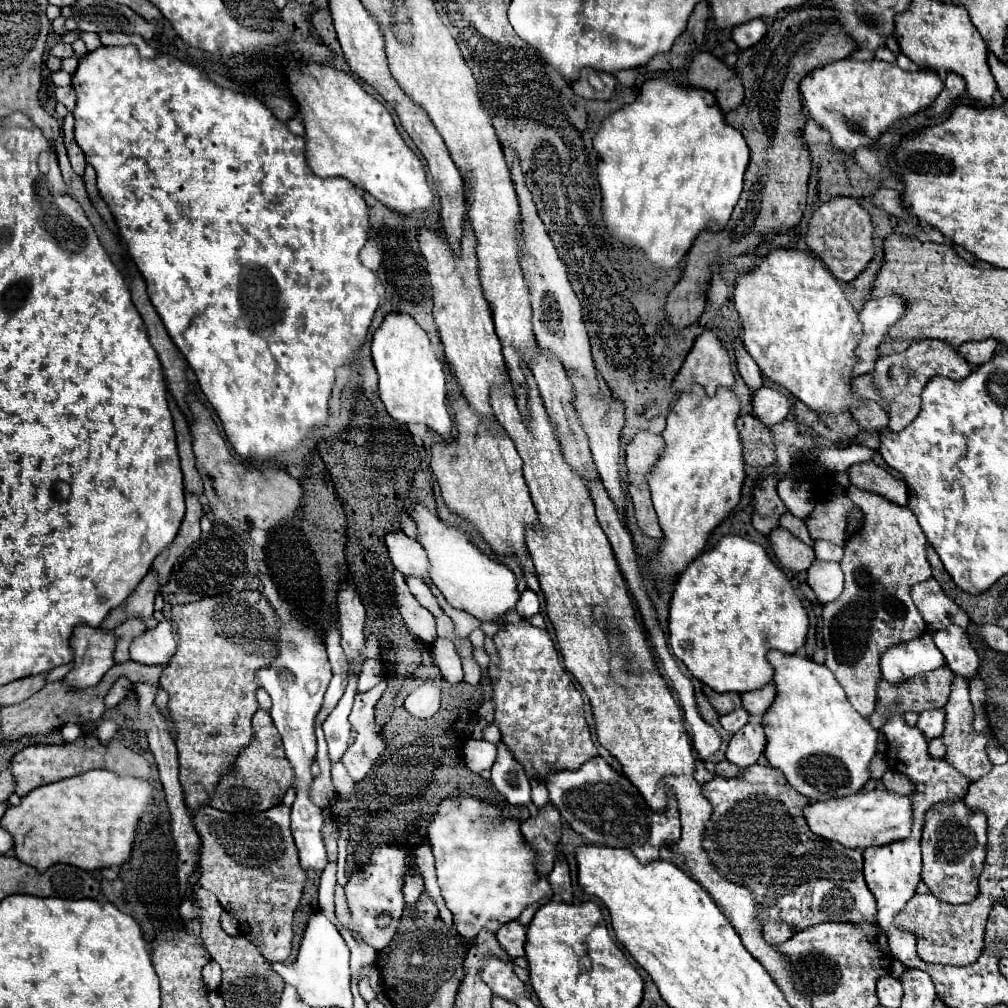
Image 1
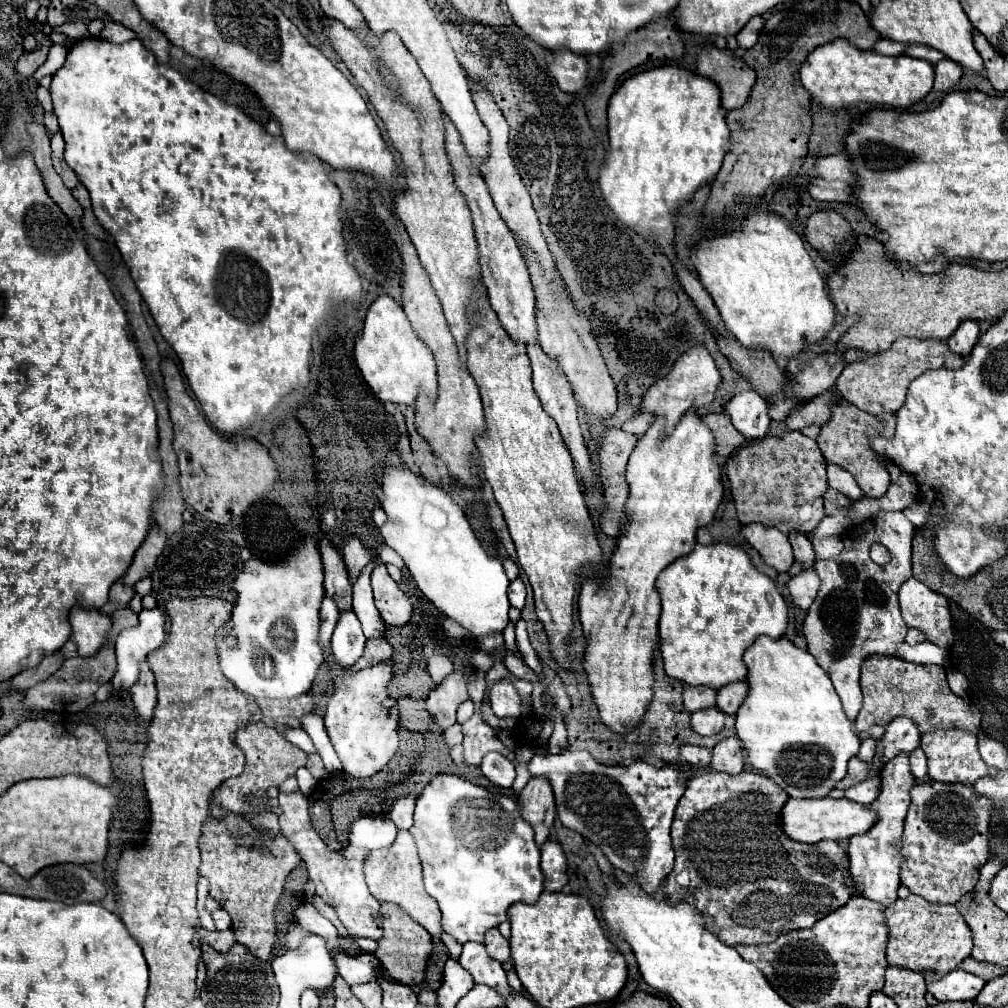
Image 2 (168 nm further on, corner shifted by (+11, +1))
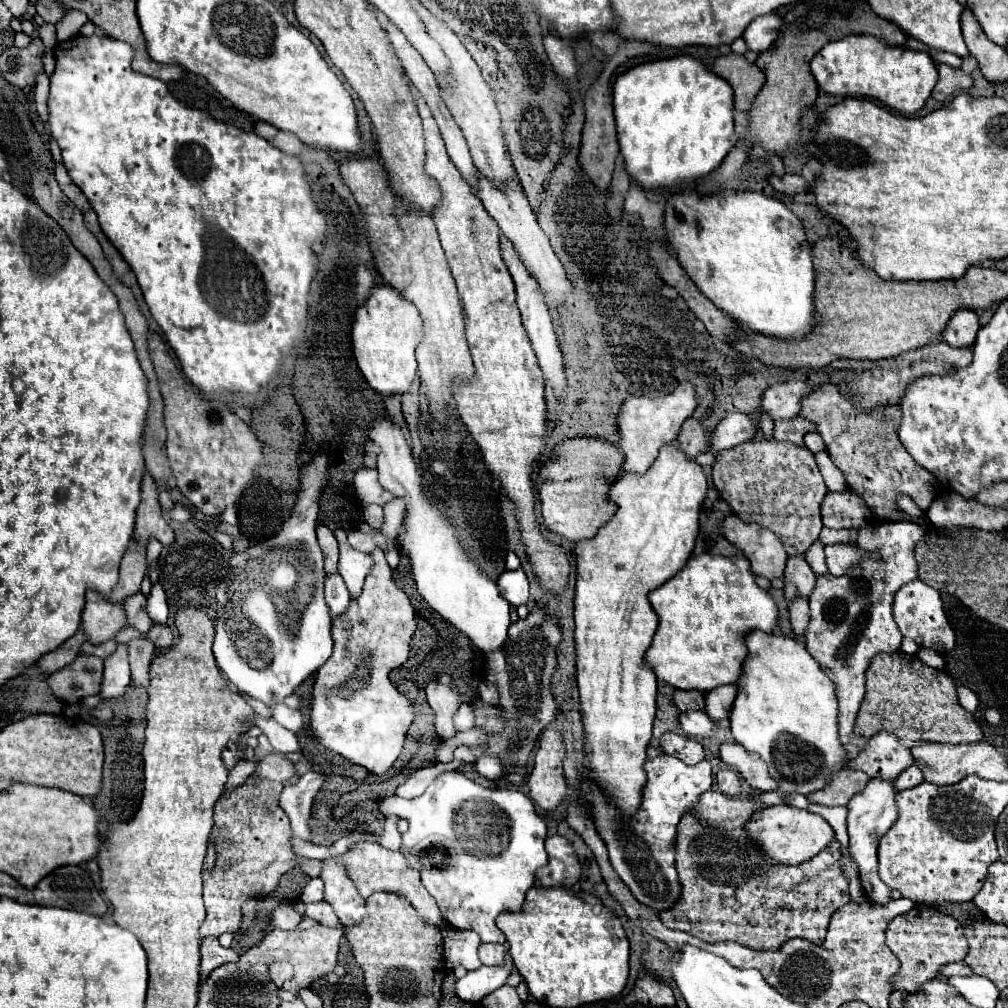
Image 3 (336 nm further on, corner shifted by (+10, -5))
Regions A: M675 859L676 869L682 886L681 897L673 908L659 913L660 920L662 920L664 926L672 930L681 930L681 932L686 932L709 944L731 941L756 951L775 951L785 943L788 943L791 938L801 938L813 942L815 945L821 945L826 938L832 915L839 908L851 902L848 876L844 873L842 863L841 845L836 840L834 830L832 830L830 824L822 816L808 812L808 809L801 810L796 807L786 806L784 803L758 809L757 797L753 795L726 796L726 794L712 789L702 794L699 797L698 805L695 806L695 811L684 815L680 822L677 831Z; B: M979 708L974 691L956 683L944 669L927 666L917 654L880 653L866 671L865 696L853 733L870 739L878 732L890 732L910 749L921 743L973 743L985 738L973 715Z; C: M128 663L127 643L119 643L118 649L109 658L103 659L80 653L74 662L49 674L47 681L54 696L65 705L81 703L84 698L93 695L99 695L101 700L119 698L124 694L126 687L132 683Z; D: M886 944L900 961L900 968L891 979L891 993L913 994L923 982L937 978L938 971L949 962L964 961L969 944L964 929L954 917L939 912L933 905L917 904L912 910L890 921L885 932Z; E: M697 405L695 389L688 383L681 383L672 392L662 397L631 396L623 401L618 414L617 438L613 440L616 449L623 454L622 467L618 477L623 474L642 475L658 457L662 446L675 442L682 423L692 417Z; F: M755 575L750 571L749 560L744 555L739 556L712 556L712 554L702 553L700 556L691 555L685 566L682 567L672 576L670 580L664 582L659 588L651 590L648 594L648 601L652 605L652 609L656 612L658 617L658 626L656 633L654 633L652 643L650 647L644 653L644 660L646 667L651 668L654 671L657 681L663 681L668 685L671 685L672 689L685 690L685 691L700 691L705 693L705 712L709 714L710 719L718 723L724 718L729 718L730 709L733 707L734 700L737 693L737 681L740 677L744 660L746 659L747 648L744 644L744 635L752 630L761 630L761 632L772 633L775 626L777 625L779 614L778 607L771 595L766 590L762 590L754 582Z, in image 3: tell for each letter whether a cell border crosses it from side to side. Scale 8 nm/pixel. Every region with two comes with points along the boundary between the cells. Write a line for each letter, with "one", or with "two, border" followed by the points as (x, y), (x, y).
A: two, border (758, 809), (745, 822), (743, 830), (761, 857), (769, 864), (800, 864), (834, 838)
B: two, border (958, 684), (956, 686), (957, 699), (967, 711), (972, 713)
C: two, border (104, 659), (102, 677), (99, 694)
D: one
E: one
F: two, border (736, 685), (733, 683), (717, 685), (705, 693)

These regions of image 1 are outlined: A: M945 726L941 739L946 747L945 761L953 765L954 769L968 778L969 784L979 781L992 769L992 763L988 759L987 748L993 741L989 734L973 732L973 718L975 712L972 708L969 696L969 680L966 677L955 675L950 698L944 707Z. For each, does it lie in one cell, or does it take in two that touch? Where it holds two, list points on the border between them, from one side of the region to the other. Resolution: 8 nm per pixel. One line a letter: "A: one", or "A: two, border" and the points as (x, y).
A: one

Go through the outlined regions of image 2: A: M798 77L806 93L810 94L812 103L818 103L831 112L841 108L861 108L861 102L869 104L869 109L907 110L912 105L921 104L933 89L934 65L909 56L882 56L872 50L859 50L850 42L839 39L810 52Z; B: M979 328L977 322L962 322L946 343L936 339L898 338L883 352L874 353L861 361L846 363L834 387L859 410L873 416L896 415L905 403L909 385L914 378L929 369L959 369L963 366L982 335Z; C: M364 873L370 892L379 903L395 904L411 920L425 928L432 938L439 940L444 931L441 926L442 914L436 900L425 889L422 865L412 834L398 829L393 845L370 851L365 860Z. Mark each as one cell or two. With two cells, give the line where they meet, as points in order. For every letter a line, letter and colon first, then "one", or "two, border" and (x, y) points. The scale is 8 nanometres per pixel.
A: one
B: two, border (946, 342), (946, 346), (951, 351), (965, 359)
C: one

